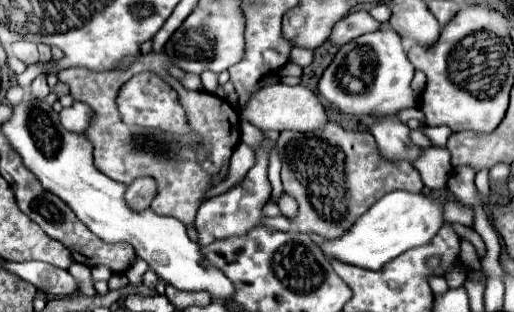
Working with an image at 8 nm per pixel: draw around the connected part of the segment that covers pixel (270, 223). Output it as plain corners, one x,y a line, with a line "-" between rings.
283,215
277,217
264,216
262,223
266,227
282,232
288,232
291,228
291,220

